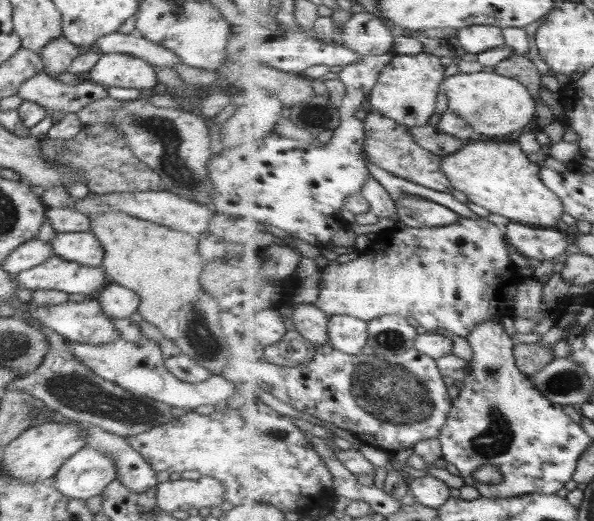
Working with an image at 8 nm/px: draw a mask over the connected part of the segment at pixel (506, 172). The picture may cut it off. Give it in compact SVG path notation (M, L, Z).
M478 141L468 144L461 153L443 157L443 172L449 176L449 180L456 189L468 194L471 201L513 221L541 227L556 227L568 213L559 193L553 191L543 181L541 165L529 158L529 154L524 152L519 142Z

